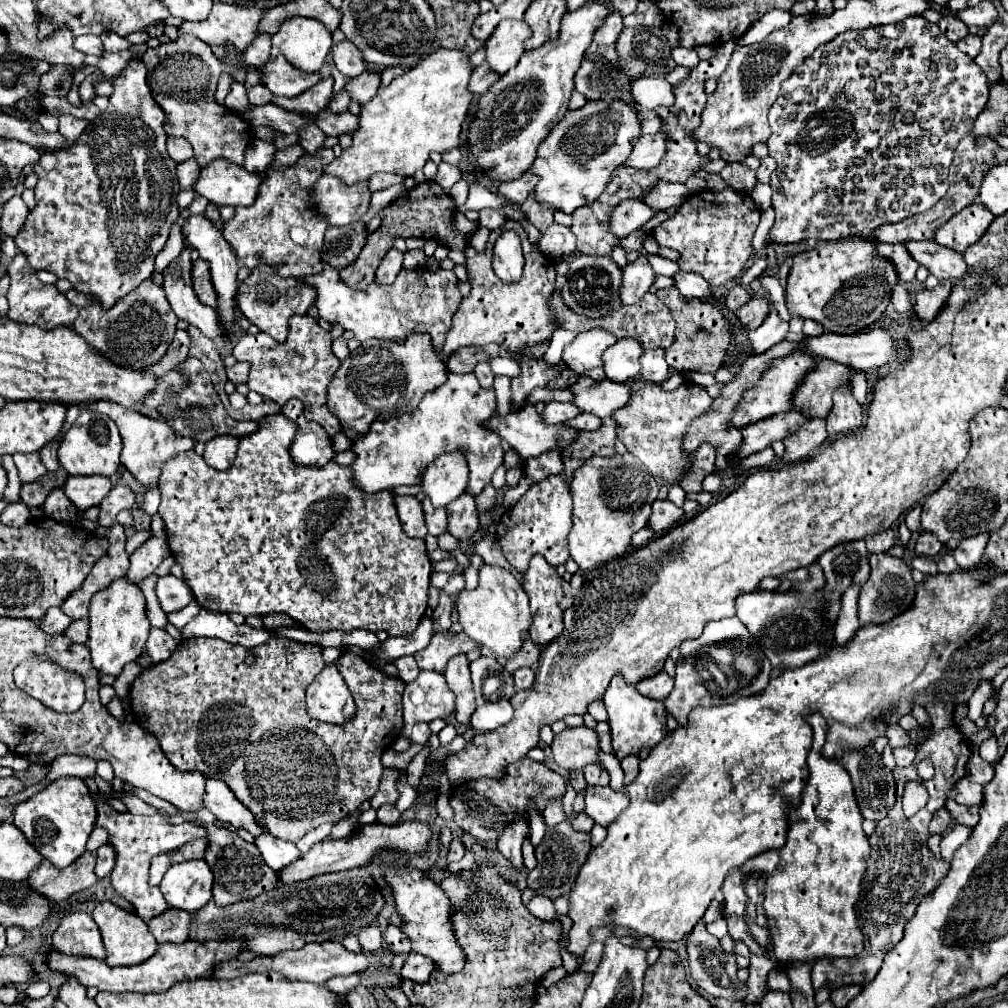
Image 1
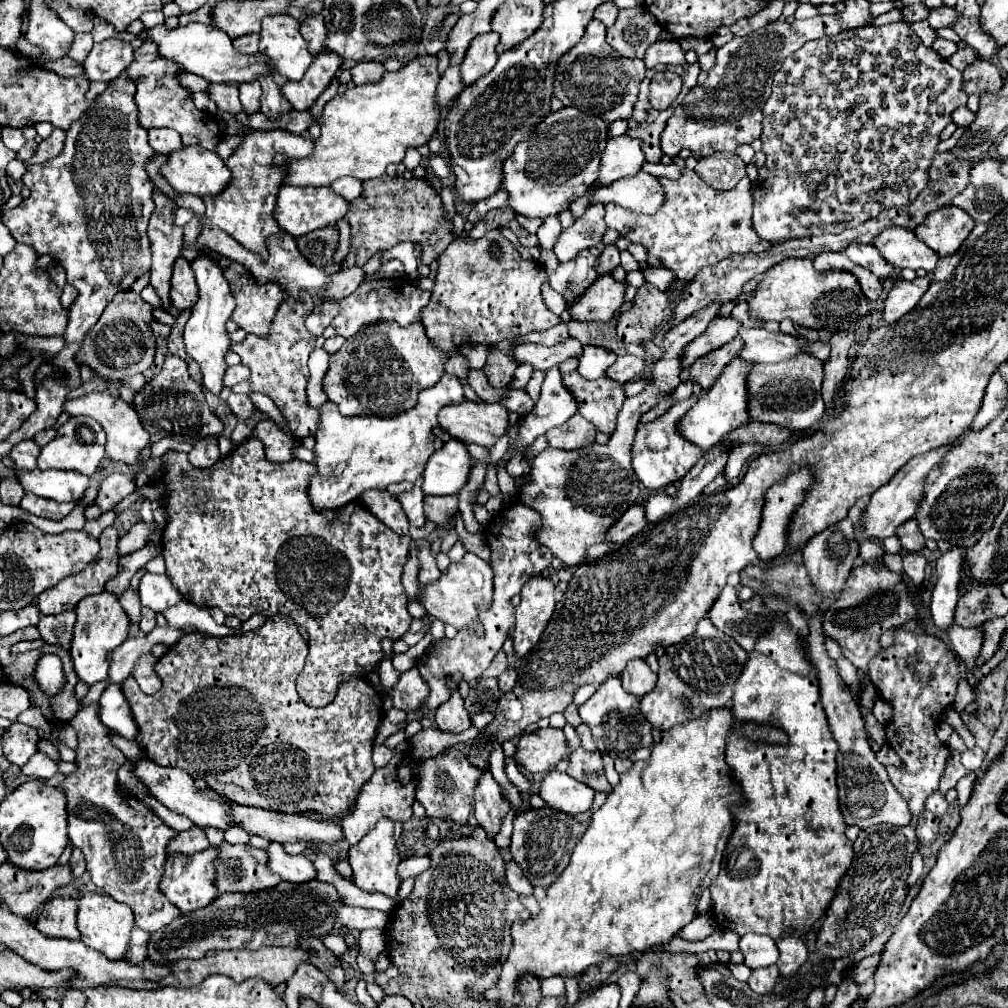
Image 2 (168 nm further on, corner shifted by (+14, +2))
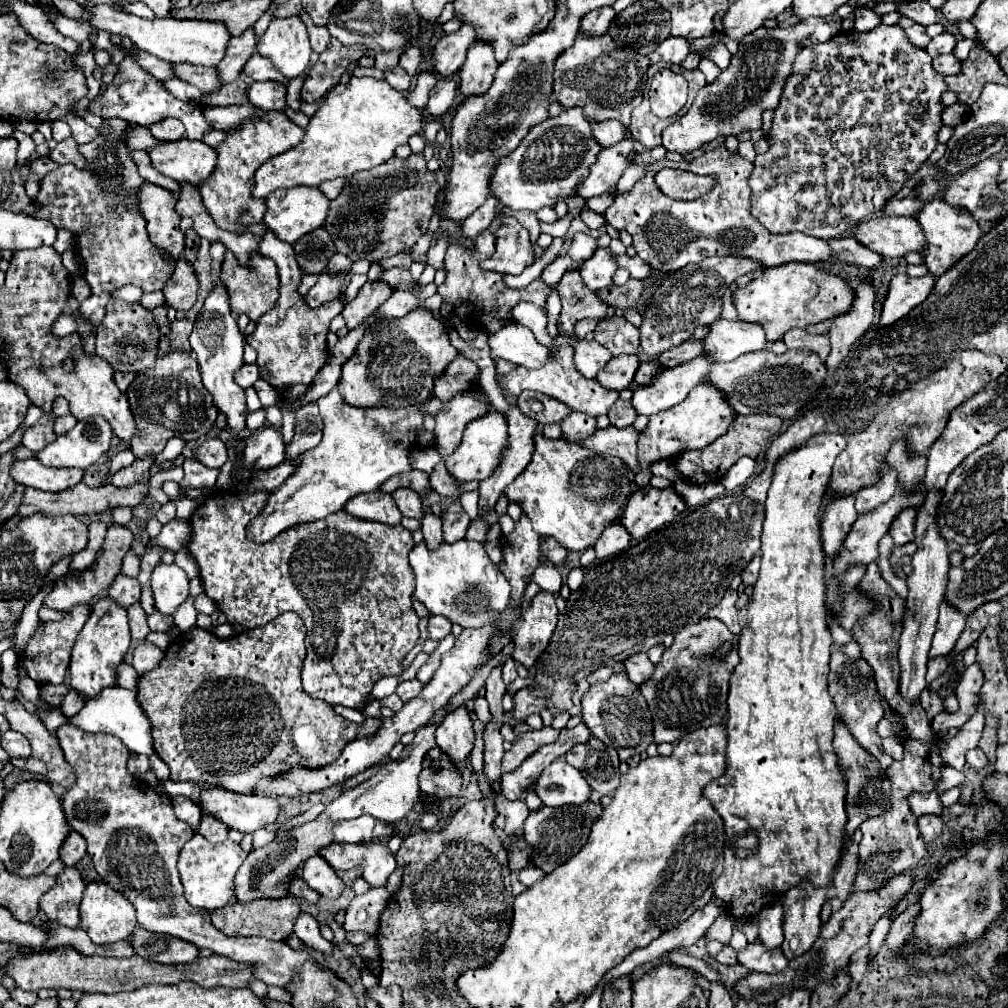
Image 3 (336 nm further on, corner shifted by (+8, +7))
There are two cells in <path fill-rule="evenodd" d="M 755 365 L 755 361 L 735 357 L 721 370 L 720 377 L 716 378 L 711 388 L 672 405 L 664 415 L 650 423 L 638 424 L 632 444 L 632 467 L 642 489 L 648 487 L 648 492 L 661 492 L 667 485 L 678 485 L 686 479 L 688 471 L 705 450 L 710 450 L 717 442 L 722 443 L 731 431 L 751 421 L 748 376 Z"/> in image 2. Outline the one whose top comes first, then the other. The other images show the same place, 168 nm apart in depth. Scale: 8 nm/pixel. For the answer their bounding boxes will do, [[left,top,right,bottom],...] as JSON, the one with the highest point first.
[[678,356,757,450],[632,388,709,492]]

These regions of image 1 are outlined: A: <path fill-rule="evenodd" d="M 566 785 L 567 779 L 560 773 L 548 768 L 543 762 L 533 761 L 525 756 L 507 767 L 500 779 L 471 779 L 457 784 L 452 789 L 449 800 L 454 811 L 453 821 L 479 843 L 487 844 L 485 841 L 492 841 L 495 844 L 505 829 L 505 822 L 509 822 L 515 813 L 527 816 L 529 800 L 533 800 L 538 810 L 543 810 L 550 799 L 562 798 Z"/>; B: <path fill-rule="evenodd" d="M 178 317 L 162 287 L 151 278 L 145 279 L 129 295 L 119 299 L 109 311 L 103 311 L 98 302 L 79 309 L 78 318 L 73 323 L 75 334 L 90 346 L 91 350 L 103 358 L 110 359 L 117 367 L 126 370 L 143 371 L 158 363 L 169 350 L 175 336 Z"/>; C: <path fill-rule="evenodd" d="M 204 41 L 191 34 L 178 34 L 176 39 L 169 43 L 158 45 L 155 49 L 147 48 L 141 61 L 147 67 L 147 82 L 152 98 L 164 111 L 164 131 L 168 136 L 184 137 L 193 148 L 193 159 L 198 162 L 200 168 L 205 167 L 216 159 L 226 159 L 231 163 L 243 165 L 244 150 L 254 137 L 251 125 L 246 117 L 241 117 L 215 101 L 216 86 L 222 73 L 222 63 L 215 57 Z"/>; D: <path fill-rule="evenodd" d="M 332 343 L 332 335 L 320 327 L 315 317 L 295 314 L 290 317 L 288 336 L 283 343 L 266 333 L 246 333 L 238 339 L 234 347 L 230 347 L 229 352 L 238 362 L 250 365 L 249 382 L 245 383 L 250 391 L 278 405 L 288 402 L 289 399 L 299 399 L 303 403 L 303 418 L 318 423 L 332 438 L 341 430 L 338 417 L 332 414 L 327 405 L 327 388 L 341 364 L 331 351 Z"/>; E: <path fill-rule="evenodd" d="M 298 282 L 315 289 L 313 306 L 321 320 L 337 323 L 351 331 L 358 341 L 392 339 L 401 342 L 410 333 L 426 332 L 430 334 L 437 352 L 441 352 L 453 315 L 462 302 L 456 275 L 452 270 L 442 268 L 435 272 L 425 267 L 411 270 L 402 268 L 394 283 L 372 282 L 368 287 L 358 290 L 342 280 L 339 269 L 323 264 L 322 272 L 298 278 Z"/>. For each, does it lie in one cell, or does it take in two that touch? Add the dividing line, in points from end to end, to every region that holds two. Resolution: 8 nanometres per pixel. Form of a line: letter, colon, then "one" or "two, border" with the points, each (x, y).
A: one
B: one
C: one
D: one
E: one

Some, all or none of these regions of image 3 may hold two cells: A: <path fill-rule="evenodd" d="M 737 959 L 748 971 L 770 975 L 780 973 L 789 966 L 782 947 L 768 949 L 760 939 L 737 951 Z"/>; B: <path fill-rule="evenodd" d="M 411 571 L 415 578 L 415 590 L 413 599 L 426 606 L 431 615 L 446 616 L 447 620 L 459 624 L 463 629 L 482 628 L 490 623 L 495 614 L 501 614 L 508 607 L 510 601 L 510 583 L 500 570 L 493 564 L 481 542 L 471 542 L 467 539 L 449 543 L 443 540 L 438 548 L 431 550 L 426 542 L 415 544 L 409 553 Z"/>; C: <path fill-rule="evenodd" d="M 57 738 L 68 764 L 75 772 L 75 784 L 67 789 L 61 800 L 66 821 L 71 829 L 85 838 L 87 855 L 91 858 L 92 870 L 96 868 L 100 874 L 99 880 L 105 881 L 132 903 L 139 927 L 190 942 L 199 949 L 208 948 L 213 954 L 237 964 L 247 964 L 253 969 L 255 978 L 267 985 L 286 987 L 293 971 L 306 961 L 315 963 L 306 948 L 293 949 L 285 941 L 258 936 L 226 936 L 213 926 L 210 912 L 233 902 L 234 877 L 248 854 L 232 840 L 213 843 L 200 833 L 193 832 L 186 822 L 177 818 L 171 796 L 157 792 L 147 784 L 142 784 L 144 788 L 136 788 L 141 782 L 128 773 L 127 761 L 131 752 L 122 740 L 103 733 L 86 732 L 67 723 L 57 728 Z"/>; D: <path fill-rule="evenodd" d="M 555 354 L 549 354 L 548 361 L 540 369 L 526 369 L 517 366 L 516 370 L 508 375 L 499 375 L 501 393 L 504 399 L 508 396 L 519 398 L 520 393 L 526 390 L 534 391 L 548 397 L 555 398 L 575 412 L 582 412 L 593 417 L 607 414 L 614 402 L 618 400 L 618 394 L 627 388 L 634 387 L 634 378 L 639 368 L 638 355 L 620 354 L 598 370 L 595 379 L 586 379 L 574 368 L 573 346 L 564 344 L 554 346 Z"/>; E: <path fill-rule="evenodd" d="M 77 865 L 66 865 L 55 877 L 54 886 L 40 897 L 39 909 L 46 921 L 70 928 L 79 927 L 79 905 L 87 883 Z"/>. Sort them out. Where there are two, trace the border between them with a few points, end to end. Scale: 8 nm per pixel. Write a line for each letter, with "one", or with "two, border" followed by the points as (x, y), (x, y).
A: one
B: one
C: two, border (195, 833), (181, 847), (176, 867), (185, 899), (191, 905), (209, 913)
D: two, border (594, 379), (603, 387), (618, 393)
E: one

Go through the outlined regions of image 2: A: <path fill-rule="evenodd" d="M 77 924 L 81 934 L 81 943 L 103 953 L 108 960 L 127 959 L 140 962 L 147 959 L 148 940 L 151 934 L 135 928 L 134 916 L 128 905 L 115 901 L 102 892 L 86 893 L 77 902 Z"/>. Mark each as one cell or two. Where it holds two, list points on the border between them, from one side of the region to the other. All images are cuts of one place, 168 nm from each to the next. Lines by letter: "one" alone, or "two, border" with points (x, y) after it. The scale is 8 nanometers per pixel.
A: two, border (134, 927), (130, 933), (127, 950), (122, 957)

